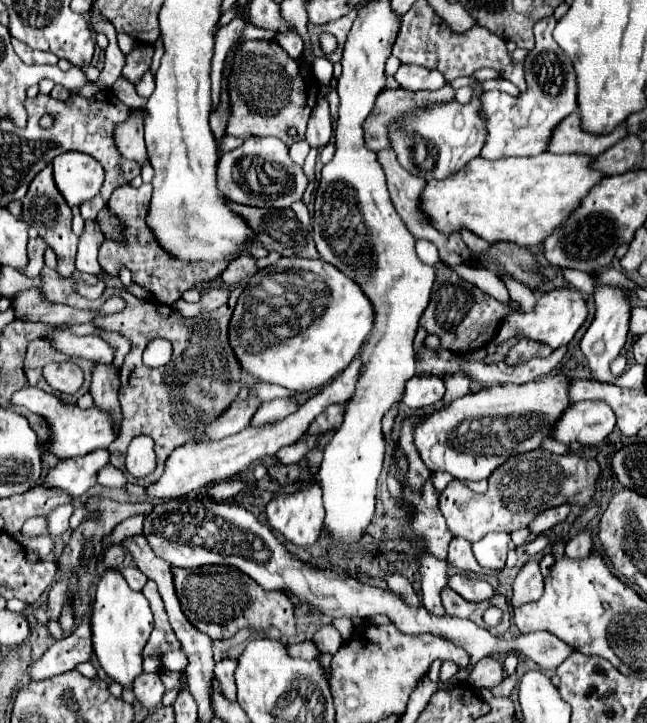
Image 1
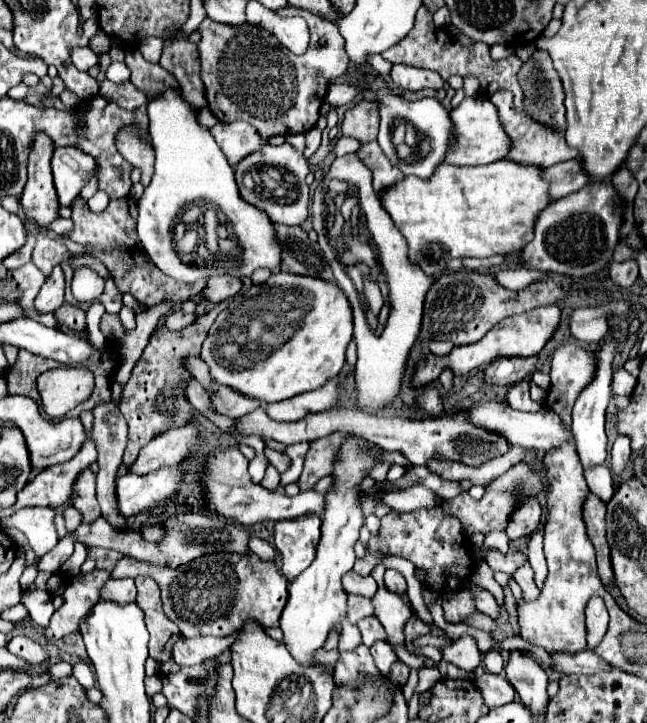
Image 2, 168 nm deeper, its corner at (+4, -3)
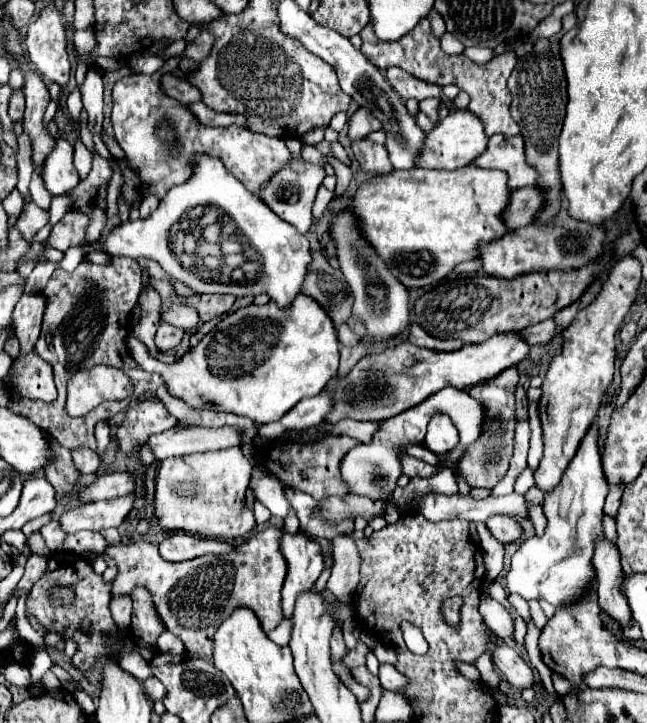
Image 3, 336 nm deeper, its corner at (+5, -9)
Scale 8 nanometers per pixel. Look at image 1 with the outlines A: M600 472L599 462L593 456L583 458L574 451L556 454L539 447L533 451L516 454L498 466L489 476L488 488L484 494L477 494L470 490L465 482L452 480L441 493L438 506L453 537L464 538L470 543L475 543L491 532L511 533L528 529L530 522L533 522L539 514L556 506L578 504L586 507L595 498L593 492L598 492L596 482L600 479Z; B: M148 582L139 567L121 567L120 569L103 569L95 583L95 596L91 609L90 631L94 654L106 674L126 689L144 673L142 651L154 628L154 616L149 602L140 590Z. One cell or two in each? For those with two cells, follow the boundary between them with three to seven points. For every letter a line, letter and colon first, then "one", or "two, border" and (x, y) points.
A: one
B: two, border (120, 569), (120, 573), (126, 583), (131, 588), (139, 591)

